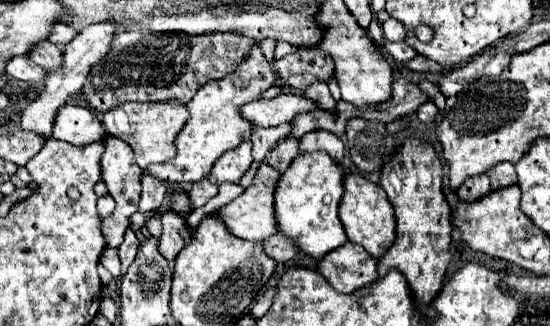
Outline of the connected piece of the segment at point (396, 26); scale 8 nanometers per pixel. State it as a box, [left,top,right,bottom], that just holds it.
[381,18,407,42]

